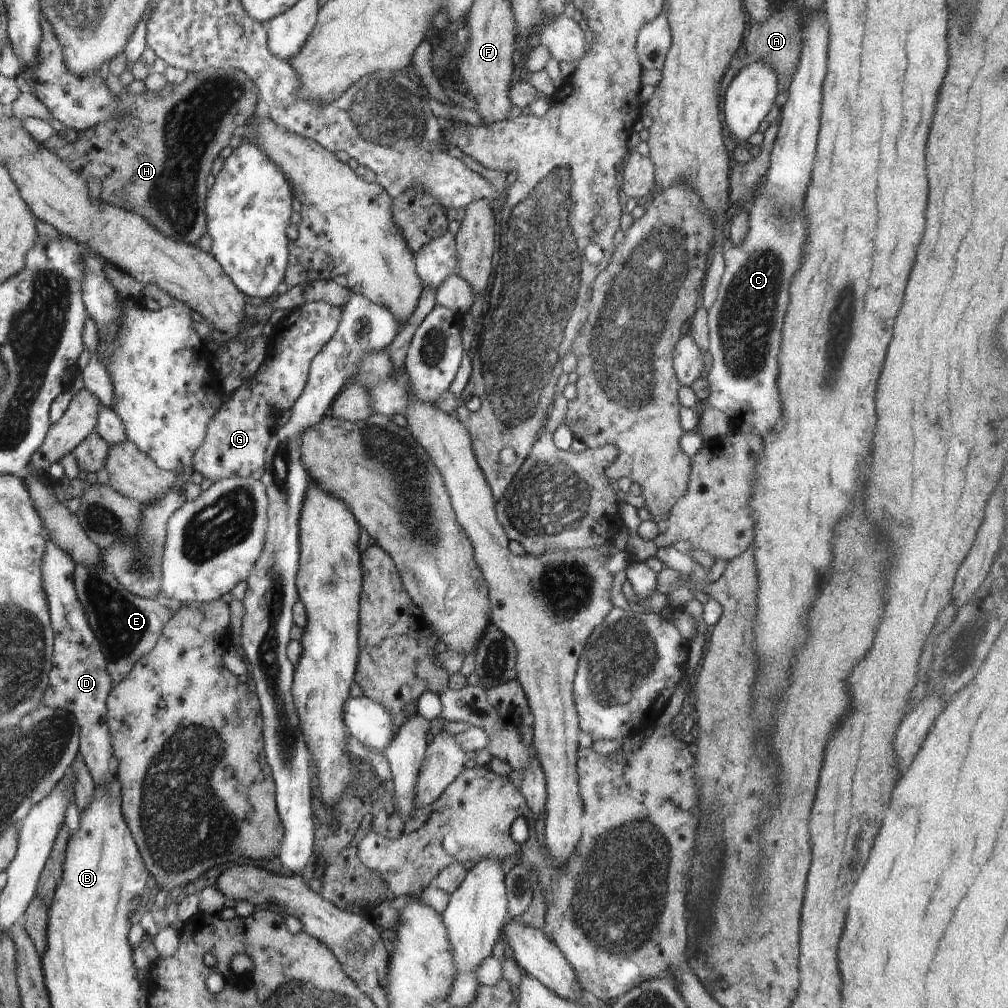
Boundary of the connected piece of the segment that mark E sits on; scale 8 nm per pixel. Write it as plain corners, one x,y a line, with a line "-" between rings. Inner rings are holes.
102,563
96,568
75,564
73,575
78,600
83,604
90,630
98,635
108,674
116,686
128,676
134,663
154,648
173,614
159,599
146,600
130,594

